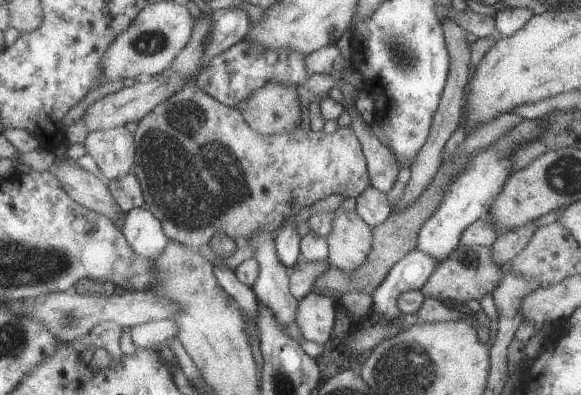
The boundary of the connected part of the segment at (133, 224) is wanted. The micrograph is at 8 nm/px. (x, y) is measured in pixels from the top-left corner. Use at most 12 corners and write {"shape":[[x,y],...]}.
{"shape":[[146,207],[126,214],[122,232],[138,254],[155,260],[171,242]]}

